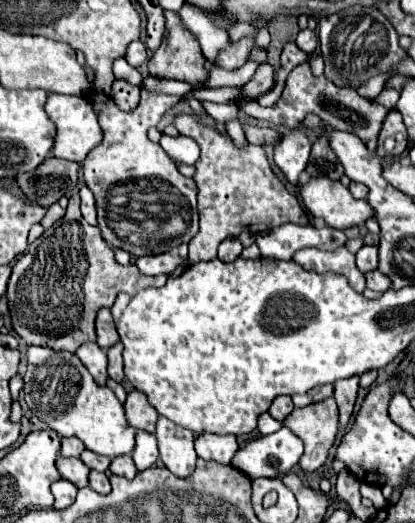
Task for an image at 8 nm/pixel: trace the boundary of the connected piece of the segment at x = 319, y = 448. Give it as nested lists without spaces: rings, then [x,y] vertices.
[[[326,398],[304,408],[294,408],[292,416],[284,418],[282,424],[304,442],[304,454],[298,466],[304,472],[314,472],[326,462],[328,450],[336,440],[338,406],[334,398]]]

